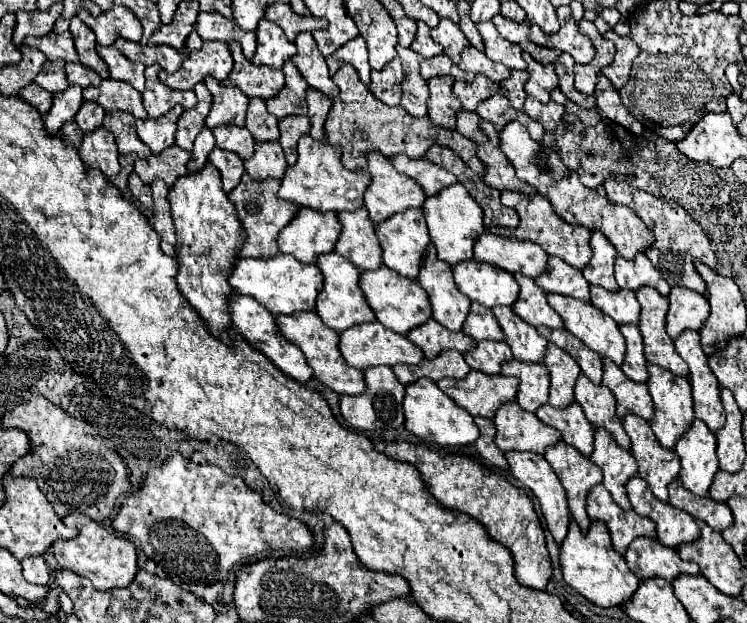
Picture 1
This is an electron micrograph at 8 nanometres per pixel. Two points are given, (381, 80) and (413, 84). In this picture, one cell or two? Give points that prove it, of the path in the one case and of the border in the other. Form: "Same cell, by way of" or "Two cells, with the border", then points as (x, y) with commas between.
Two cells, with the border (397, 56), (401, 59), (401, 64), (404, 70), (404, 80), (401, 84), (402, 96), (400, 99), (400, 105)

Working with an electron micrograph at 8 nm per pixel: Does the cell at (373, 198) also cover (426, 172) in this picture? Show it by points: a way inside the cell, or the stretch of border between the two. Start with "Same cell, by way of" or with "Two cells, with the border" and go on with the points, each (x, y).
Two cells, with the border (390, 159), (394, 169), (419, 183), (427, 197)

